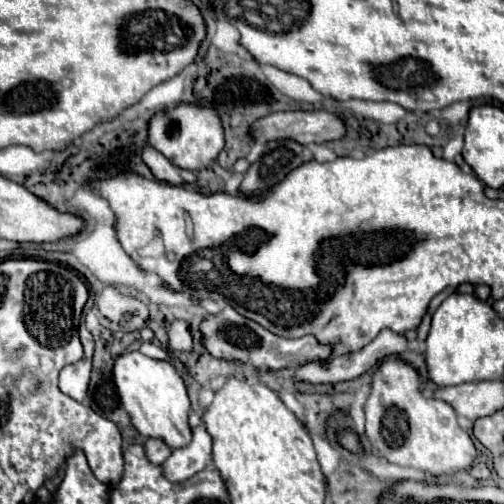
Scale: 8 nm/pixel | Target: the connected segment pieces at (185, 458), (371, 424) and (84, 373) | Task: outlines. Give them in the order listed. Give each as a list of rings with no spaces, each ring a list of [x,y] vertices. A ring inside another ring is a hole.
[[[198,425],[194,429],[194,439],[188,447],[172,451],[172,455],[162,463],[166,479],[172,483],[182,483],[202,471],[206,463],[210,461],[212,453],[212,439],[204,425]]]
[[[396,359],[380,363],[372,375],[372,393],[366,401],[366,437],[372,449],[396,465],[414,467],[434,477],[464,471],[476,463],[476,447],[470,435],[460,429],[456,411],[446,401],[420,395],[418,373]]]
[[[84,321],[80,325],[80,341],[84,345],[84,357],[72,365],[66,365],[60,371],[60,391],[78,402],[84,401],[88,396],[94,353],[94,339]]]

